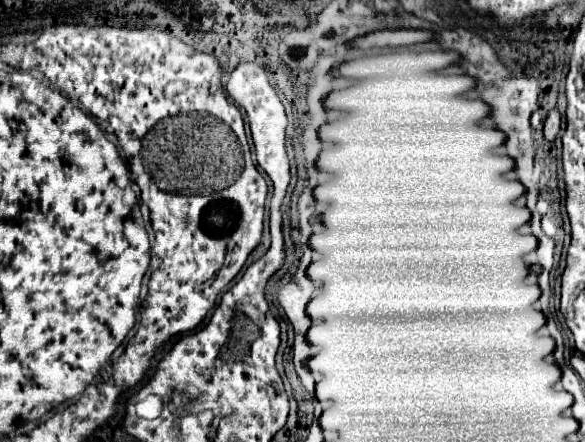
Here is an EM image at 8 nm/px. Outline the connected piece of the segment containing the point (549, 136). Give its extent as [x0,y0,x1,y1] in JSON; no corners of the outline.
[544,109,560,143]

